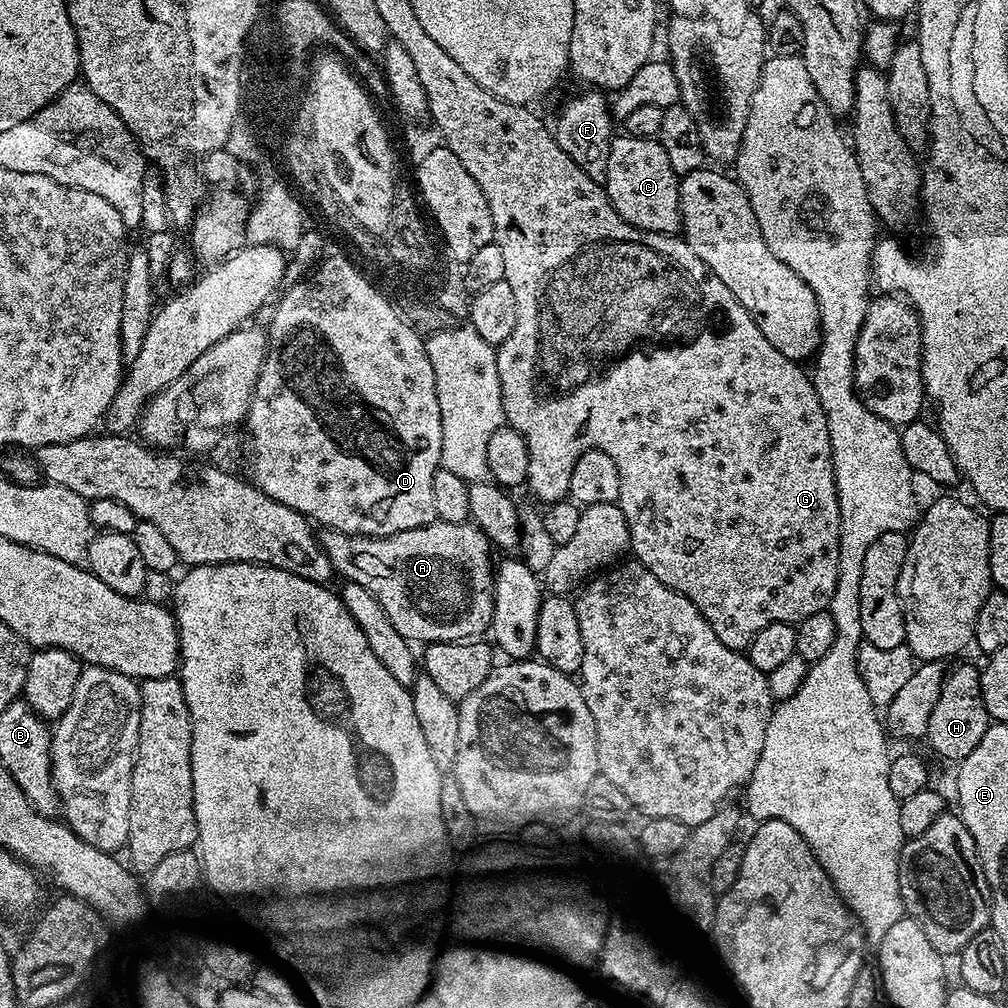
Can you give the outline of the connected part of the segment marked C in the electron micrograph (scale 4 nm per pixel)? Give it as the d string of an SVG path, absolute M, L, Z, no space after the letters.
M617 135L612 142L603 187L614 210L618 210L620 217L635 228L644 232L669 234L681 231L678 173L670 166L670 158L666 158L666 150L662 150L659 139L647 140L641 136Z

